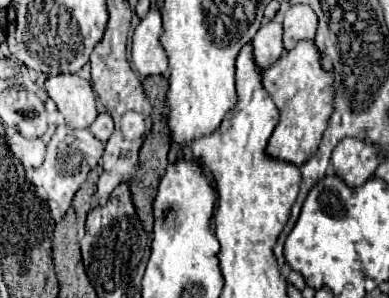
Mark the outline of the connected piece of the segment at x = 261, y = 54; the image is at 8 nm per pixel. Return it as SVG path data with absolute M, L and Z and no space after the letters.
M269 21L261 25L257 35L253 37L253 55L261 69L271 67L283 53L283 25L277 21Z

